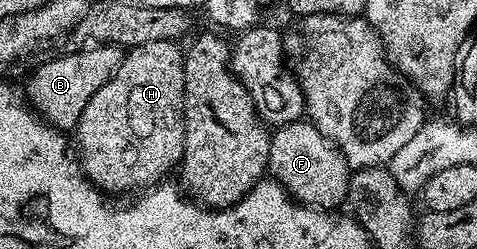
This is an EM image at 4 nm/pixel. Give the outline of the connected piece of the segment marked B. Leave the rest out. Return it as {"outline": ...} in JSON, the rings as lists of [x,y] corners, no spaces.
{"outline":[[[102,44],[84,52],[64,51],[63,56],[47,60],[27,80],[25,99],[46,123],[60,130],[74,129],[81,118],[81,110],[89,106],[89,98],[113,78],[117,66],[121,66],[125,52],[114,44]]]}

